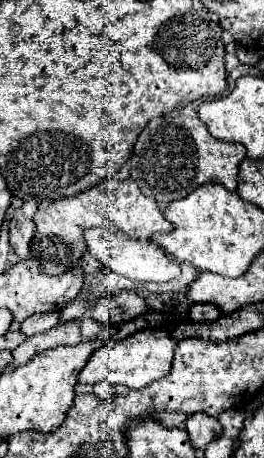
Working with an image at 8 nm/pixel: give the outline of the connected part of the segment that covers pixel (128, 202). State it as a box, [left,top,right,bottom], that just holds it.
[30,177,172,275]

